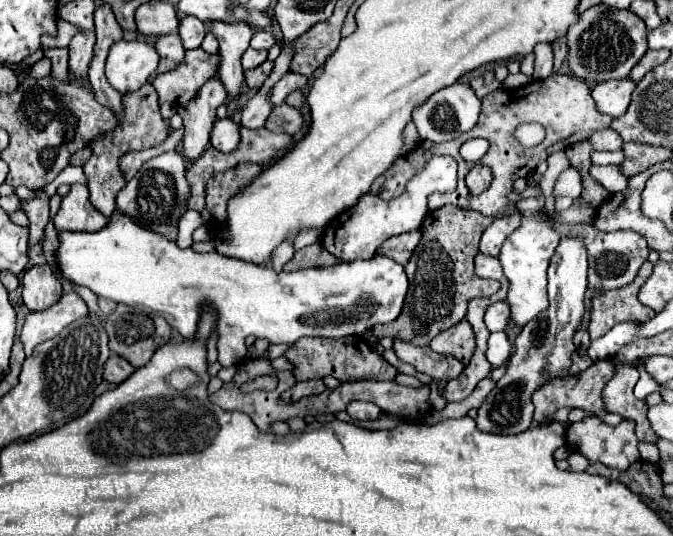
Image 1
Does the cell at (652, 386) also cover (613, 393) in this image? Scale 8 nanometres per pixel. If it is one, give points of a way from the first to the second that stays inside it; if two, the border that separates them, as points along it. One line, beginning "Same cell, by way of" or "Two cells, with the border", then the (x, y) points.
Two cells, with the border (635, 364), (637, 371), (639, 371), (639, 380), (634, 387), (633, 393), (637, 399), (639, 399), (640, 401), (645, 401)

